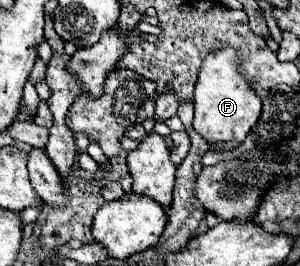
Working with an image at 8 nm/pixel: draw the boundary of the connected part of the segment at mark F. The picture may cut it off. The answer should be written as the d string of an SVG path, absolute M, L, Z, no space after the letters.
M232 50L208 54L198 70L192 128L208 144L234 142L232 148L238 148L242 140L248 136L248 132L256 126L260 112L262 112L262 100L252 92L252 88L248 88L248 82L244 82L244 76L240 76L240 72L236 70L236 54Z

